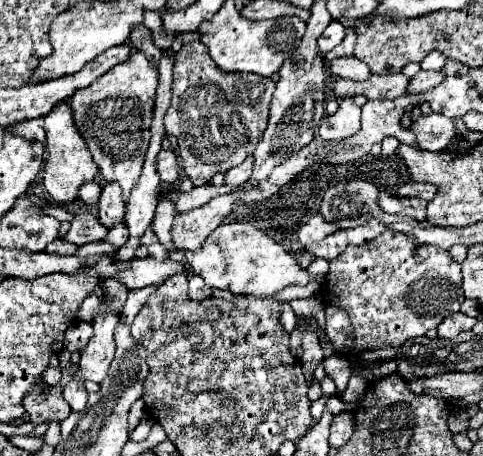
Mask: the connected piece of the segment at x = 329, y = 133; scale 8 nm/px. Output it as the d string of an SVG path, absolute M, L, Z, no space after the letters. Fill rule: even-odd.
M348 97L340 101L340 107L334 115L324 117L318 135L326 141L344 141L358 129L360 129L360 107Z

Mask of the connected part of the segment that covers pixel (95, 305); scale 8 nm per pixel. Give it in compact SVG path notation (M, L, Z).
M93 291L89 293L81 305L79 312L79 320L91 322L92 315L94 315L96 310L99 310L99 307L100 301L96 296L95 292Z

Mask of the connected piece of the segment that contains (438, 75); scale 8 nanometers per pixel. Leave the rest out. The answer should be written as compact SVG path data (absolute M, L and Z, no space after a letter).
M418 71L408 85L408 93L428 91L428 89L440 85L442 79L444 79L444 71Z

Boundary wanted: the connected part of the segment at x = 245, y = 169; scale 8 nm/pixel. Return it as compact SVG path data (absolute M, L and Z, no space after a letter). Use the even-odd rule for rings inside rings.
M248 155L248 159L244 159L242 165L238 167L232 167L228 173L226 173L226 185L234 187L234 185L242 185L246 179L250 179L252 175L252 167L254 167L254 155Z

